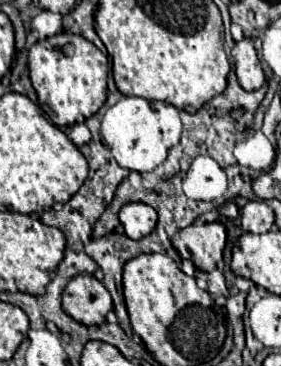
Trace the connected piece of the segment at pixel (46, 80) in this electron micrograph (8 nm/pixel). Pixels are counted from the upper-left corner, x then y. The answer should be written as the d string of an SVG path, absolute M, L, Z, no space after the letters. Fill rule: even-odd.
M62 31L44 41L36 41L28 51L28 69L40 105L48 109L52 121L60 127L86 121L106 101L108 59L82 35Z

